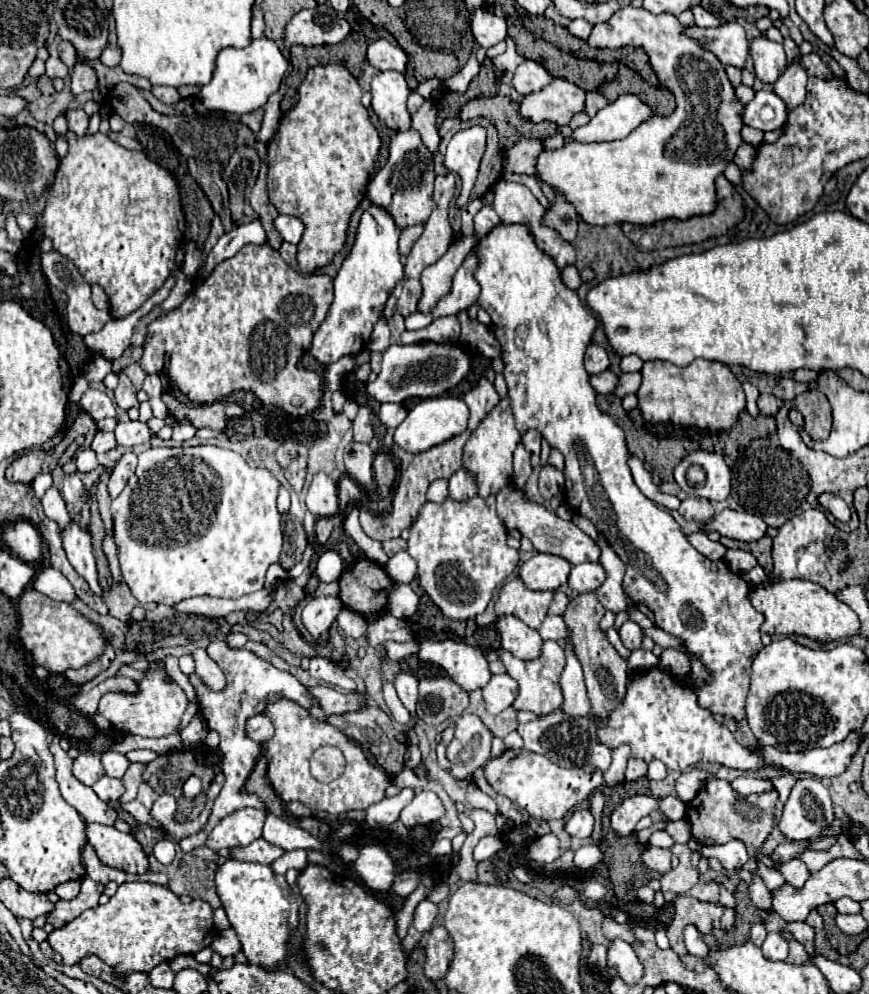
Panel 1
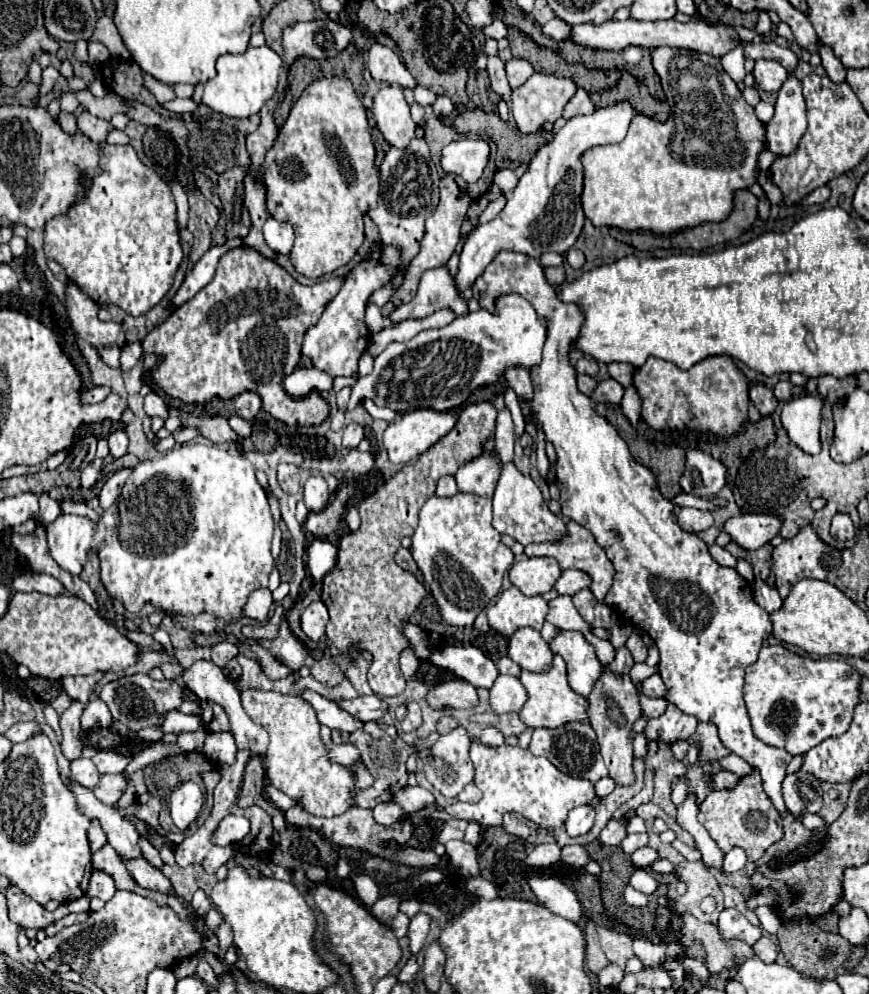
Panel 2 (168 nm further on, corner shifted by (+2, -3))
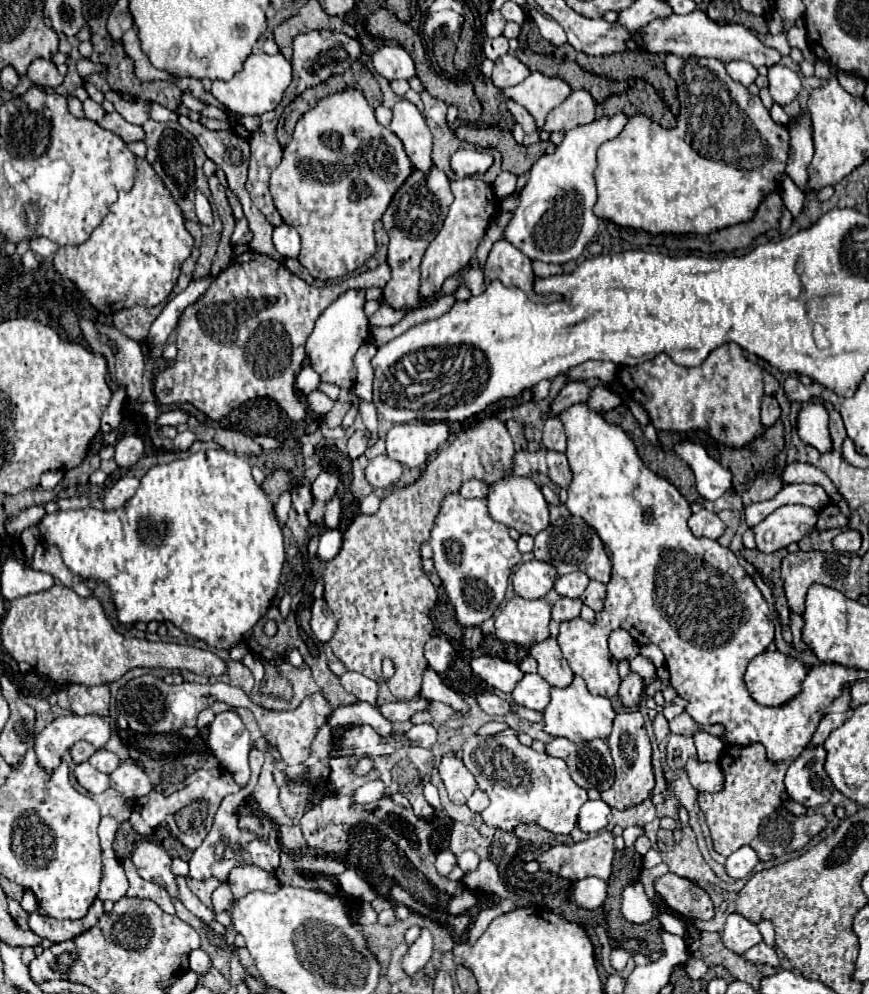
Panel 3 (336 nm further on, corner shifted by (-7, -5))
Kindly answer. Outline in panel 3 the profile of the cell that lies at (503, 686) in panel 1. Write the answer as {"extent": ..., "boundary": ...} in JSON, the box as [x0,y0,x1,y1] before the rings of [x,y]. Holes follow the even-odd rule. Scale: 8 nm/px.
{"extent":[511,674,549,712],"boundary":[[[525,674],[511,692],[513,704],[541,712],[549,704],[549,684],[539,674]]]}

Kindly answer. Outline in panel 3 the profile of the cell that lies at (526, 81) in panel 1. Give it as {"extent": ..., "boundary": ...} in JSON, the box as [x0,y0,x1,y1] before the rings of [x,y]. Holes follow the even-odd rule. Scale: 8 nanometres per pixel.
{"extent":[493,54,531,90],"boundary":[[[505,54],[501,58],[495,60],[495,68],[493,68],[493,84],[499,90],[505,90],[509,86],[519,84],[521,80],[525,80],[531,74],[531,70],[513,54]]]}

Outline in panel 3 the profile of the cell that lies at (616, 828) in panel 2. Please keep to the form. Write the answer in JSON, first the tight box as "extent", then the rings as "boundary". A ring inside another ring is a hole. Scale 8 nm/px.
{"extent":[537,830,615,880],"boundary":[[[605,830],[593,838],[577,844],[557,844],[549,852],[543,852],[537,862],[541,870],[555,872],[569,880],[581,880],[597,876],[607,880],[611,874],[611,862],[615,854],[615,836]]]}

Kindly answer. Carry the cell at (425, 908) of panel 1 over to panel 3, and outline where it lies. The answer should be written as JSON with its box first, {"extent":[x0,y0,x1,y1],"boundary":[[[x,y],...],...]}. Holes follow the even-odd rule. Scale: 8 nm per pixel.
{"extent":[403,928,433,976],"boundary":[[[423,928],[417,942],[409,946],[409,950],[403,958],[403,968],[405,968],[407,976],[413,976],[415,972],[419,972],[429,962],[431,954],[433,954],[433,936],[427,928]]]}

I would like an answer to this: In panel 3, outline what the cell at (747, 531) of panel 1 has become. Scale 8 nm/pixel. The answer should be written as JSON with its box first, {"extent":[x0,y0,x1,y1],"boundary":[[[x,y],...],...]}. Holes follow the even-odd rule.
{"extent":[753,506,817,554],"boundary":[[[781,506],[765,520],[753,526],[757,550],[771,554],[787,548],[791,542],[799,542],[815,528],[817,512],[809,506]]]}

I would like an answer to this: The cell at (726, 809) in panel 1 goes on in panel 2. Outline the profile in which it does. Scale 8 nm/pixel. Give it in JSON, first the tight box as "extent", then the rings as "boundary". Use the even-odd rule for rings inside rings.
{"extent":[698,768,784,862],"boundary":[[[756,768],[748,776],[740,778],[734,788],[710,792],[700,804],[698,812],[698,822],[704,824],[722,852],[730,852],[734,846],[740,846],[746,850],[750,862],[756,862],[774,842],[784,836],[780,820],[782,818],[778,810],[772,806],[770,798],[762,790],[760,772]]]}

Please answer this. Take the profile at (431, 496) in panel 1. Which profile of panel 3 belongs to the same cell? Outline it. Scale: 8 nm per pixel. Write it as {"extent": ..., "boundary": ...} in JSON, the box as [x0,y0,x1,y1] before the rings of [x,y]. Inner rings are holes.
{"extent":[459,480,487,498],"boundary":[[[467,480],[467,482],[461,486],[459,494],[461,494],[463,498],[481,498],[481,496],[487,496],[487,484],[481,482],[481,480]]]}

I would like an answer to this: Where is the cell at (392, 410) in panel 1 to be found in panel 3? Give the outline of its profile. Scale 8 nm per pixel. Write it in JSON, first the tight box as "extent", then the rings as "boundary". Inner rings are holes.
{"extent":[355,342,377,402],"boundary":[[[367,342],[359,348],[357,356],[355,356],[355,368],[357,368],[357,382],[355,382],[355,394],[363,400],[363,402],[373,402],[373,392],[371,392],[371,384],[373,384],[373,366],[371,360],[377,354],[377,346]]]}

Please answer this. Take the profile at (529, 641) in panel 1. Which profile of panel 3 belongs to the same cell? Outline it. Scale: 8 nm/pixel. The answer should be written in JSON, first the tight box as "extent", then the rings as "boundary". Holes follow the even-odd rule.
{"extent":[529,638,573,688],"boundary":[[[555,638],[541,640],[531,646],[529,656],[537,660],[537,672],[551,684],[565,688],[573,680],[573,672],[567,664],[567,660],[561,654],[561,648],[557,646]]]}

